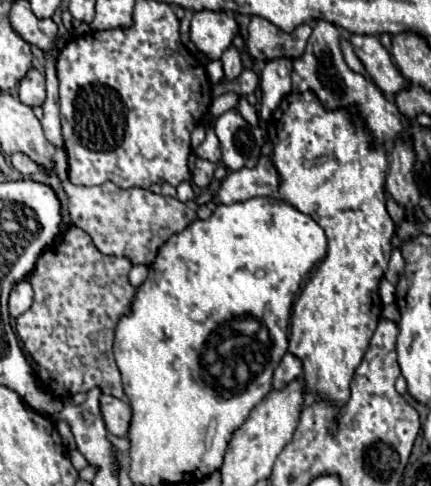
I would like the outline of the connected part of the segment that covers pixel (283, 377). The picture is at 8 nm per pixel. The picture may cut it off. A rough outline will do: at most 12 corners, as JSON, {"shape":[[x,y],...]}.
{"shape":[[286,353],[274,371],[274,389],[302,375],[300,359]]}

